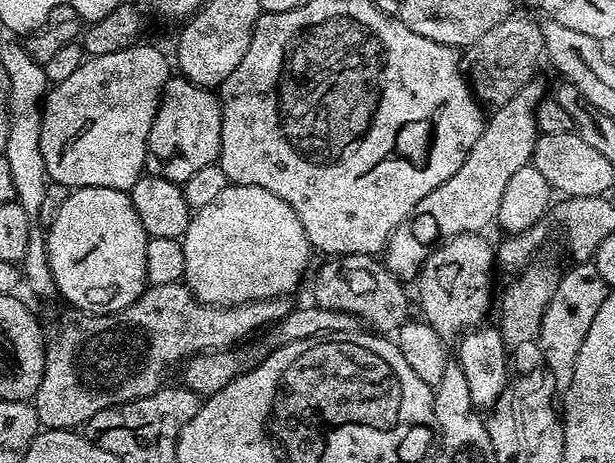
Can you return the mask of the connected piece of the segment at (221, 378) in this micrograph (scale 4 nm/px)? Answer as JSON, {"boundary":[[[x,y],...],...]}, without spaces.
{"boundary":[[[316,303],[308,304],[302,309],[301,306],[295,307],[283,320],[268,326],[267,332],[264,334],[266,337],[262,339],[261,345],[255,346],[254,349],[245,350],[241,349],[245,347],[230,347],[228,349],[215,349],[207,353],[197,353],[190,357],[183,365],[183,370],[185,369],[184,388],[196,393],[202,399],[214,397],[216,393],[223,391],[223,387],[227,387],[227,383],[231,383],[240,373],[245,372],[247,367],[256,365],[260,358],[266,357],[268,353],[273,353],[287,343],[322,335],[358,332],[359,322],[350,313],[331,311]]]}

